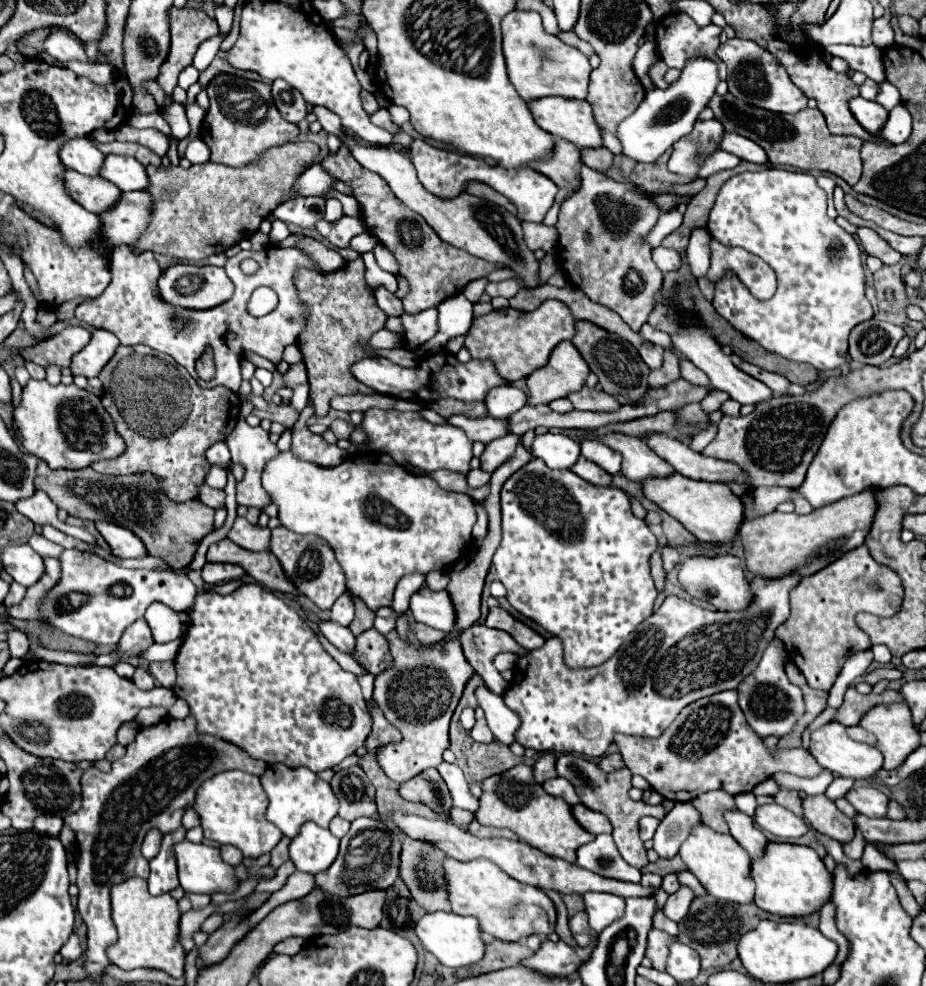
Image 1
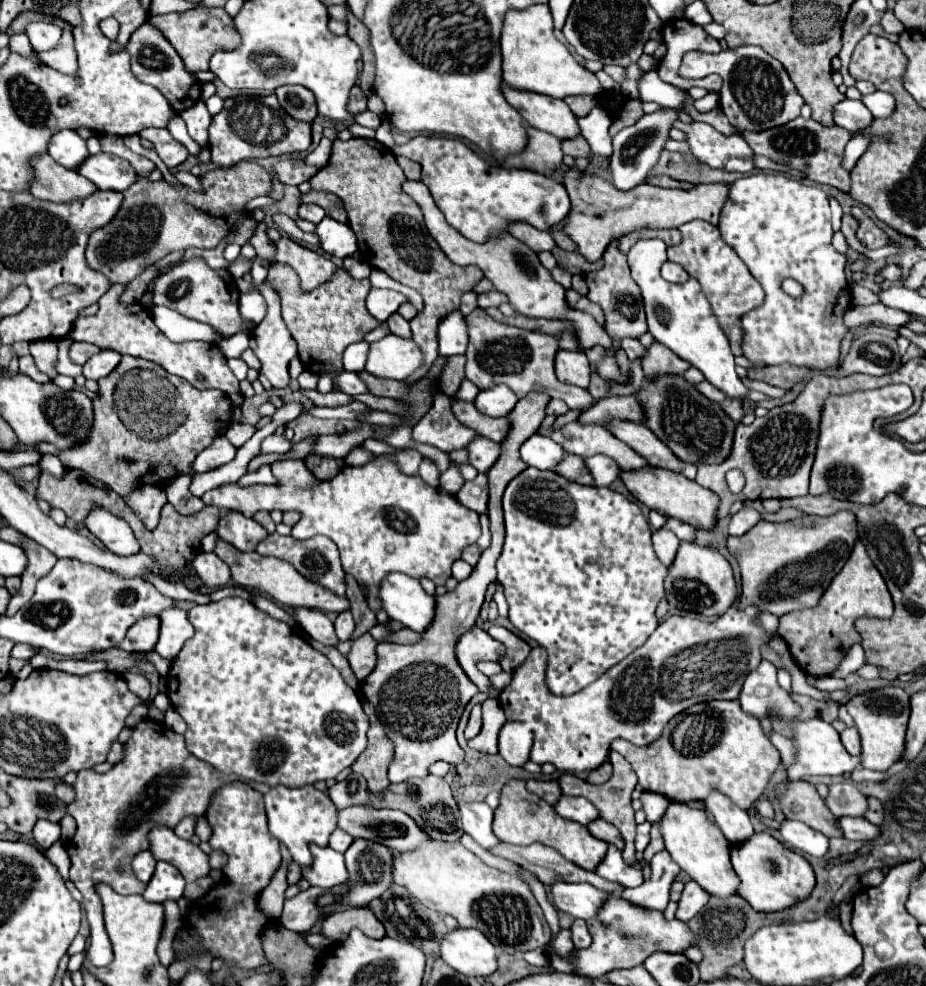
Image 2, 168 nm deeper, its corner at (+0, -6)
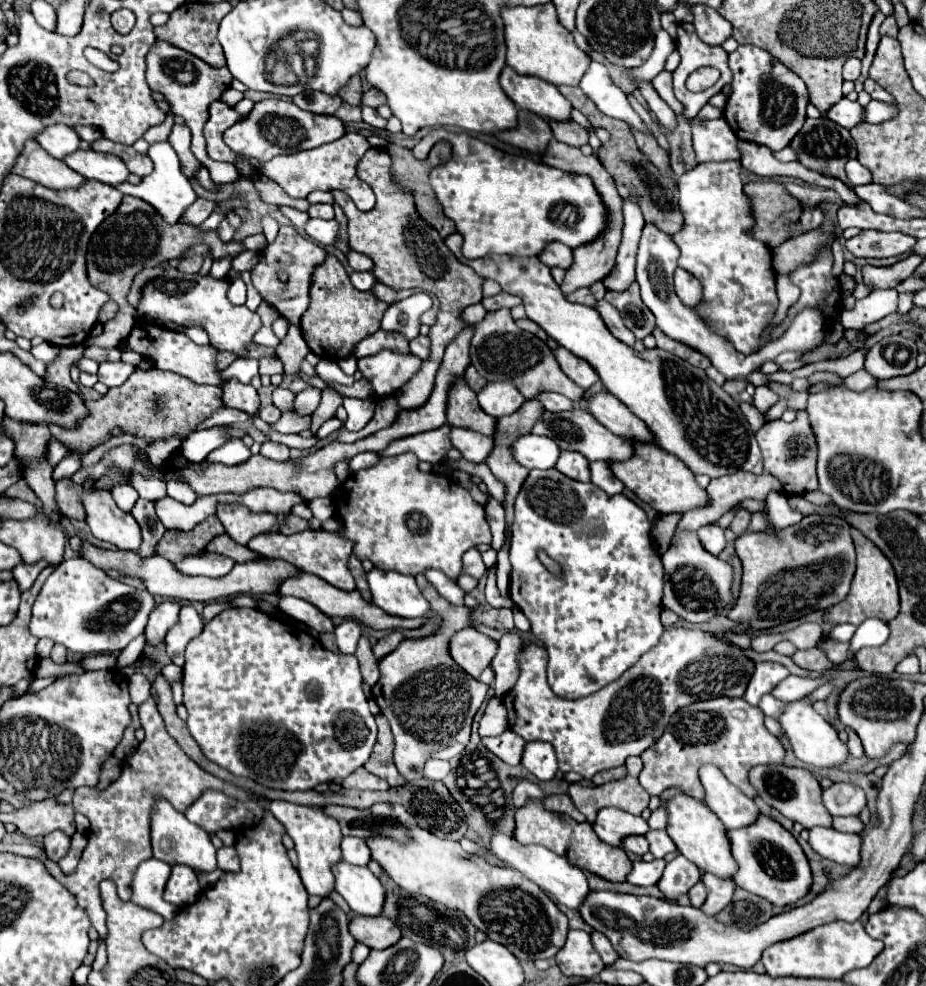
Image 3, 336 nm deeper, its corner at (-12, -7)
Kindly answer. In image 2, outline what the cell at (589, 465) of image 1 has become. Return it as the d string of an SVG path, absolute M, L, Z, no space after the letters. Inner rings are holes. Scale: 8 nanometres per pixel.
M565 453L565 459L561 459L561 463L557 463L555 473L559 473L561 477L565 477L569 481L579 483L579 485L593 485L593 479L579 455Z

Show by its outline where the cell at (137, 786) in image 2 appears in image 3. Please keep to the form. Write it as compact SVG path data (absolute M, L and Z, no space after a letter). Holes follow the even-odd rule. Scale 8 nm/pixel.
M149 698L145 704L139 706L141 726L145 730L145 740L137 746L135 754L125 760L121 776L111 782L105 790L99 790L97 786L83 786L75 790L73 806L75 812L81 812L89 818L91 828L87 832L87 846L83 850L81 862L73 874L63 874L61 868L55 862L45 860L47 870L69 890L77 896L79 904L87 910L93 928L99 932L101 938L107 936L107 924L105 924L105 910L101 906L99 896L99 882L105 878L115 880L118 895L123 901L131 899L133 874L137 866L151 858L151 810L159 798L165 798L173 804L175 810L185 812L205 790L217 790L225 796L231 796L235 800L255 800L263 802L263 798L247 792L245 788L239 788L233 782L225 782L207 770L203 770L195 760L191 760L185 750L169 736L161 714L155 708L155 700Z

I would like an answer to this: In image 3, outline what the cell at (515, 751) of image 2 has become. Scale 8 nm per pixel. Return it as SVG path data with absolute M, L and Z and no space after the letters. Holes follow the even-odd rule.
M527 742L521 764L539 780L551 780L557 772L557 758L549 742Z

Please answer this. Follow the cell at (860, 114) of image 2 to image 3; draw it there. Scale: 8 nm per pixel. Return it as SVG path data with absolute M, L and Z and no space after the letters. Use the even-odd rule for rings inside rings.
M843 98L841 102L837 102L829 112L827 118L831 118L833 122L841 124L843 128L851 130L853 126L865 122L865 108L859 102L851 102L847 98Z

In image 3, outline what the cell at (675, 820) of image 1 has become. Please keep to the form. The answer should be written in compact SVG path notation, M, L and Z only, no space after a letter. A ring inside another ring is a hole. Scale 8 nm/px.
M677 854L671 862L667 862L665 872L657 882L657 888L663 892L667 902L675 904L681 894L689 892L689 888L699 882L699 878L701 878L699 868L693 862L685 860L685 856Z

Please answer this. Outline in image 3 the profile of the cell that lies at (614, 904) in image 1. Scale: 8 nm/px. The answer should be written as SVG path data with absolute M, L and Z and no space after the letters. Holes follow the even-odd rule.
M493 830L493 834L491 834L491 850L499 858L507 860L515 870L525 874L529 880L539 884L547 894L553 894L563 906L567 906L571 910L577 910L585 902L585 896L591 892L585 874L575 864L571 864L567 860L567 856L559 856L559 854L555 854L555 852L543 848L543 846L523 846L513 836L509 836L509 834L501 832L501 830Z

